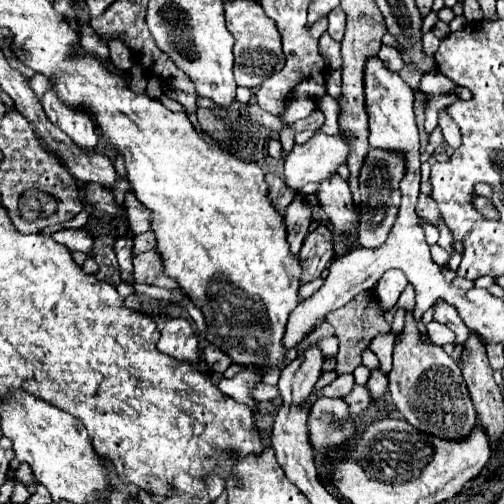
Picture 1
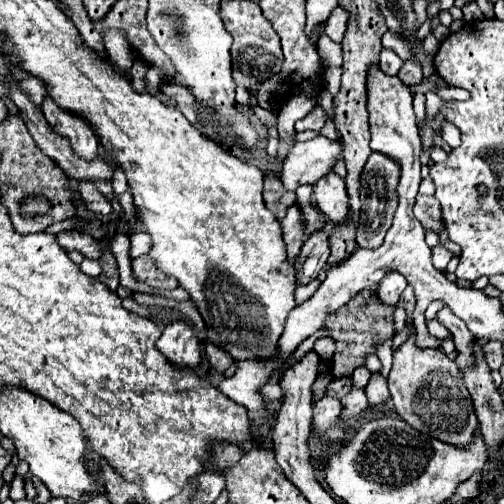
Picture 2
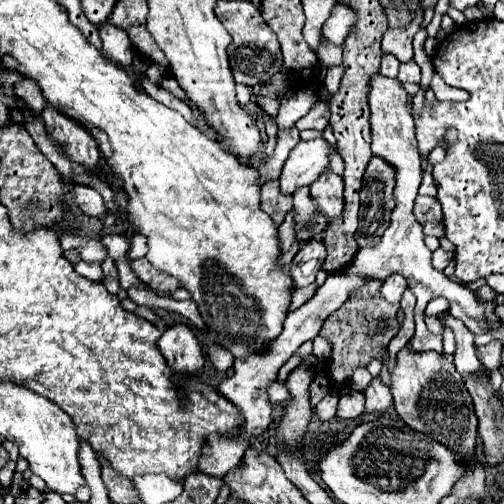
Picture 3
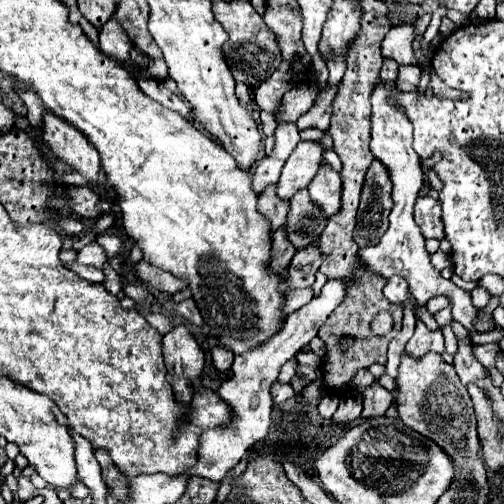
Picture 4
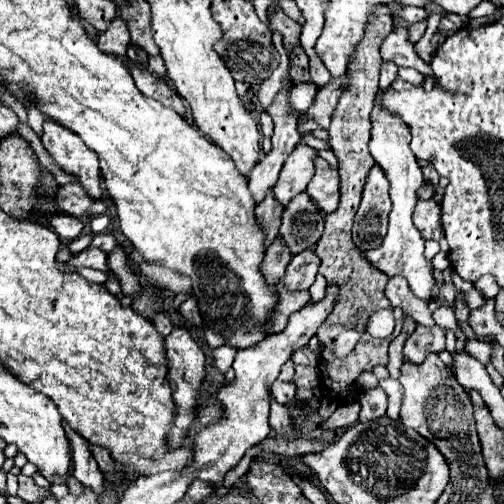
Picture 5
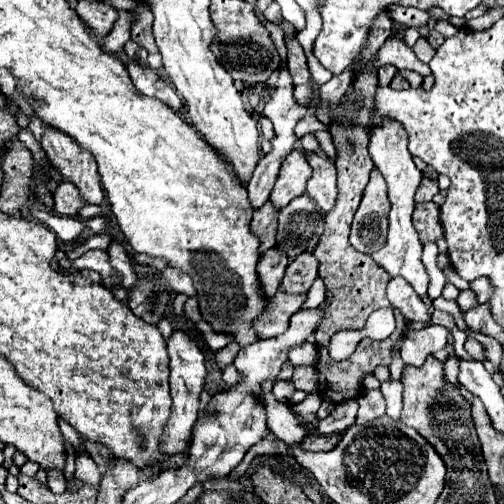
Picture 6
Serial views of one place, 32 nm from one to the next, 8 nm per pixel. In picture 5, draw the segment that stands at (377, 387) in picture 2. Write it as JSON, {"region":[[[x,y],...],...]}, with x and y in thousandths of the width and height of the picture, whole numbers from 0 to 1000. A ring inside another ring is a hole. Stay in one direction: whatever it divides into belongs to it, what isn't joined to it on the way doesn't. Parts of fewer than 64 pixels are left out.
{"region":[[[750,766],[750,770],[734,770],[734,774],[722,774],[714,786],[714,802],[718,802],[718,813],[714,813],[714,833],[738,833],[738,829],[754,829],[766,821],[766,810],[770,810],[770,782]]]}

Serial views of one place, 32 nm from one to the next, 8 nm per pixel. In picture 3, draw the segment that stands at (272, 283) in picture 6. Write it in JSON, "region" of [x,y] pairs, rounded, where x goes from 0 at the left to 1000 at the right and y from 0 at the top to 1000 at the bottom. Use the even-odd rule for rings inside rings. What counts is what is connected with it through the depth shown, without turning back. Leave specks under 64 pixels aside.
{"region":[[[575,417],[563,440],[556,444],[556,484],[563,492],[563,524],[579,524],[587,500],[595,496],[595,480],[587,464],[591,456],[587,456],[587,437],[583,437],[583,417]]]}

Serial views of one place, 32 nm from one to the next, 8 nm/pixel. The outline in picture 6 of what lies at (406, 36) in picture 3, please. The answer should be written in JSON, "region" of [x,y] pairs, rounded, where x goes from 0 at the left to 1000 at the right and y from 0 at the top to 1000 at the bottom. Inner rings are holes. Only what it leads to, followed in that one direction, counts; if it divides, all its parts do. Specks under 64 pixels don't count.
{"region":[[[778,67],[758,95],[750,99],[750,127],[782,127],[786,135],[802,135],[802,139],[821,139],[837,151],[853,151],[853,135],[849,127],[833,123],[829,111],[821,107],[821,99],[802,83],[802,67]]]}

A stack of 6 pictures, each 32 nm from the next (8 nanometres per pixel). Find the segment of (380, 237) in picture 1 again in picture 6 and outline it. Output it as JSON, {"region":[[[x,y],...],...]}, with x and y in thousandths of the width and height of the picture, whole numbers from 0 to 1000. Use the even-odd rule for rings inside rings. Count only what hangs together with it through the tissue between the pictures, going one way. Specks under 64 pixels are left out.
{"region":[[[742,333],[734,341],[734,361],[722,377],[714,413],[702,425],[702,444],[694,460],[694,484],[730,504],[746,492],[762,488],[762,468],[770,460],[770,421],[774,421],[774,397],[766,385],[766,357]]]}

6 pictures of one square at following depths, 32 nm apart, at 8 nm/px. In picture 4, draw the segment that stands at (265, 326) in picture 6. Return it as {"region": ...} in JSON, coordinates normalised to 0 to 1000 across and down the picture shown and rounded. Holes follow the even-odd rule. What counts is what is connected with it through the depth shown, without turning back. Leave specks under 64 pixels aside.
{"region":[[[615,567],[603,571],[603,575],[571,575],[571,603],[563,607],[567,619],[575,623],[575,619],[599,611],[603,603],[611,603],[619,595],[619,587],[623,587],[623,579],[619,579]]]}

